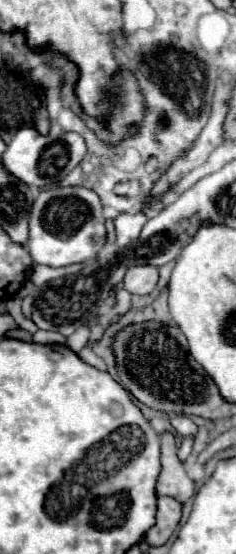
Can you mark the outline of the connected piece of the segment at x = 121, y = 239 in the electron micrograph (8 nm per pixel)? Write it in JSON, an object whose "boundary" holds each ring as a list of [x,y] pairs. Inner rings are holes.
{"boundary":[[[139,212],[139,214],[119,214],[115,218],[115,228],[117,228],[117,246],[127,246],[133,240],[139,238],[141,228],[147,222],[147,214]]]}

